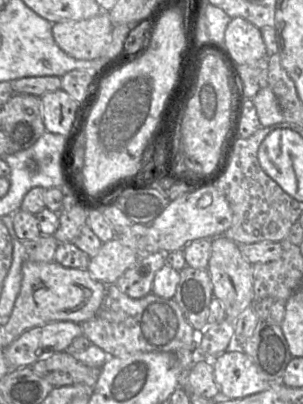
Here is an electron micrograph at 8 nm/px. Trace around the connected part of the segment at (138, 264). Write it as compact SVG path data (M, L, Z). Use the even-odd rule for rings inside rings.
M160 250L147 257L139 257L116 281L118 288L133 299L140 299L152 292L155 274L166 263L166 252Z

